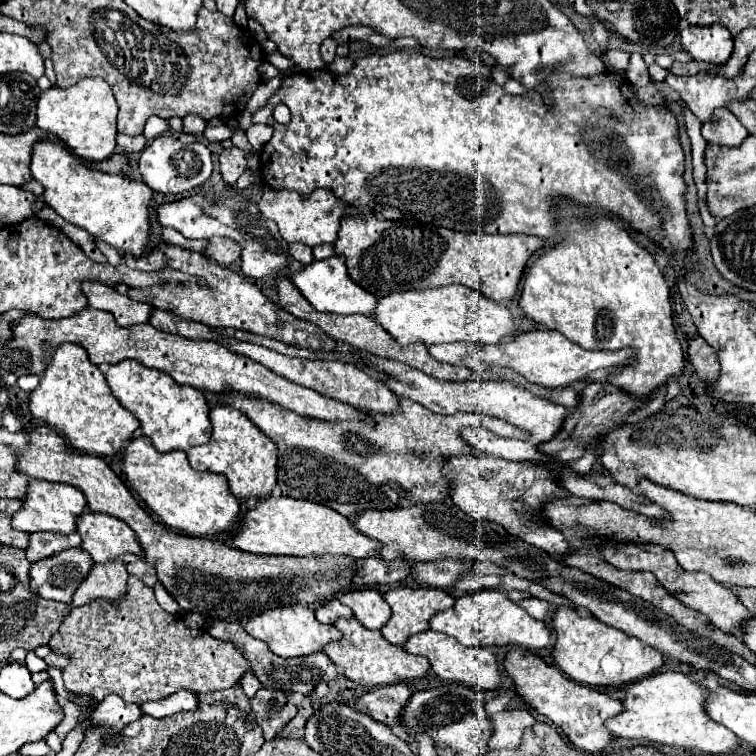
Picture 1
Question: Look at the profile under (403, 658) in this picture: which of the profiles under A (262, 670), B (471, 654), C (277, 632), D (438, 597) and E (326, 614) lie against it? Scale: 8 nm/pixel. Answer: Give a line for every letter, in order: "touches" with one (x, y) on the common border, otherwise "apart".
A: touches (331, 662)
B: touches (418, 654)
C: touches (332, 640)
D: touches (388, 640)
E: touches (341, 616)

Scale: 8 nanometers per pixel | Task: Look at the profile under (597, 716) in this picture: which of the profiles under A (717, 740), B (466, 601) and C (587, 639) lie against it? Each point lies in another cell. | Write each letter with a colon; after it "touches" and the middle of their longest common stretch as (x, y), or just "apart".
A: touches (612, 716)
B: touches (521, 647)
C: touches (579, 682)

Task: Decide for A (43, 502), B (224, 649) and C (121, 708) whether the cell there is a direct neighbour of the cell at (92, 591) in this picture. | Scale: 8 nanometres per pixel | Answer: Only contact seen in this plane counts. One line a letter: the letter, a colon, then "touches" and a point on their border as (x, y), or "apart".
A: apart
B: touches (105, 597)
C: apart

